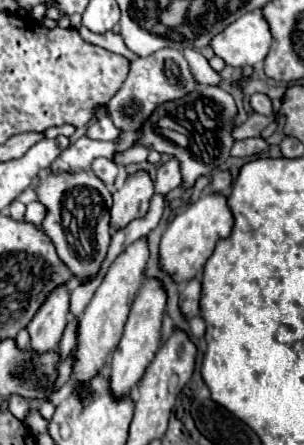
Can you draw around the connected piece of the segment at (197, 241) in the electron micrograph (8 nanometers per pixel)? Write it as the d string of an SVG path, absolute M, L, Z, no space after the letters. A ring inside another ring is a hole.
M203 192L197 202L189 204L187 210L177 214L167 226L159 248L163 270L169 272L177 282L187 282L195 278L197 274L203 272L203 266L213 254L215 244L221 238L227 238L231 230L233 230L233 214L227 204L227 196L217 192Z

